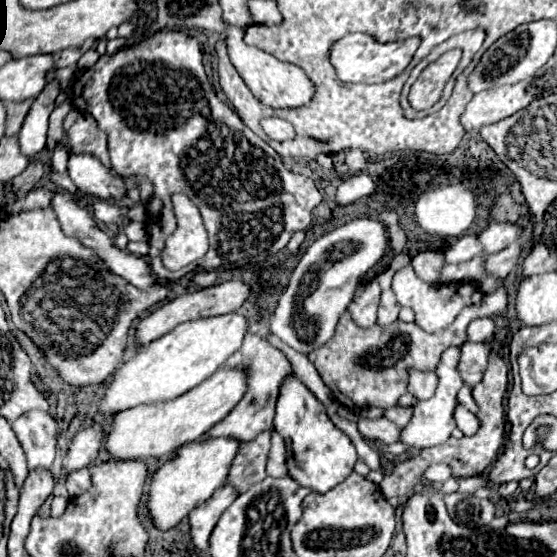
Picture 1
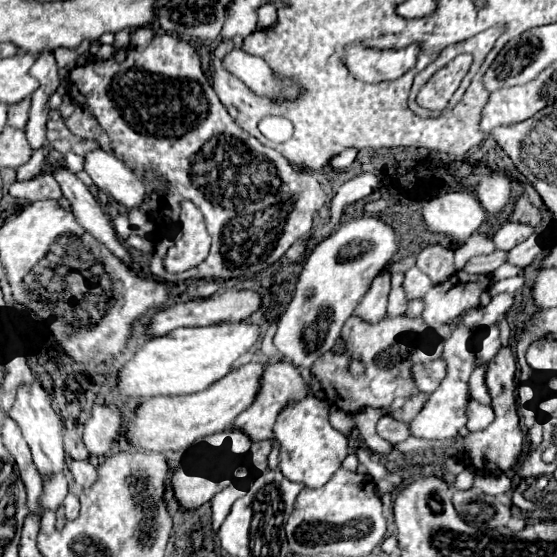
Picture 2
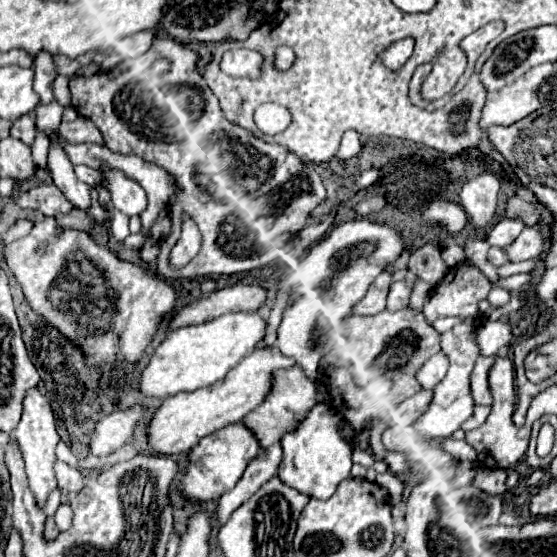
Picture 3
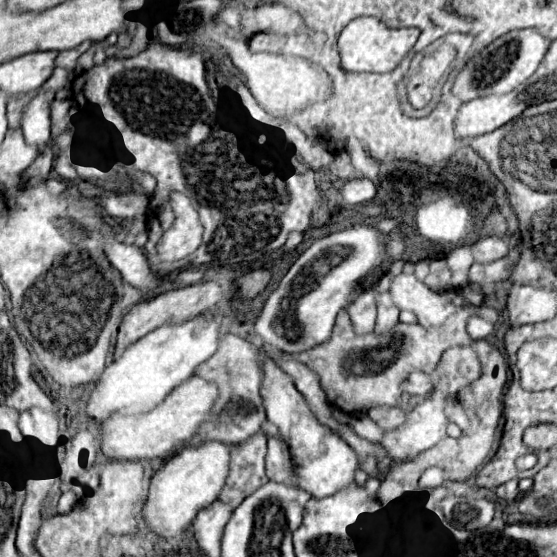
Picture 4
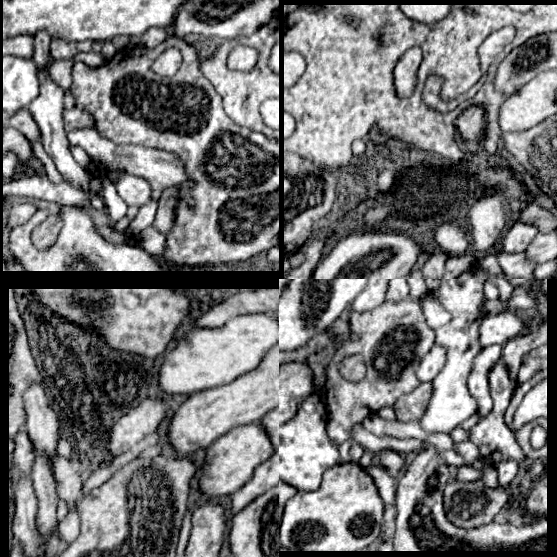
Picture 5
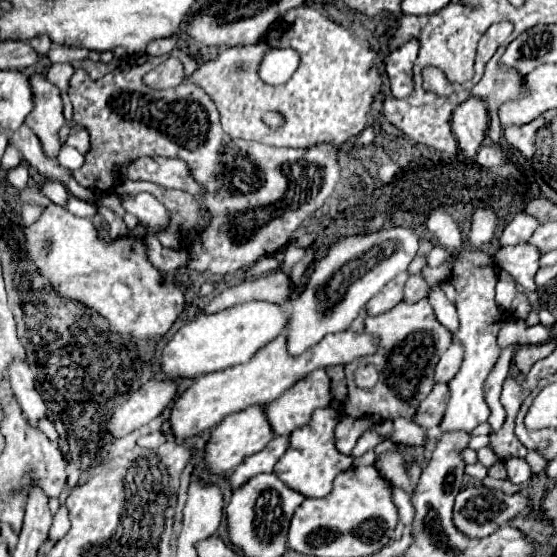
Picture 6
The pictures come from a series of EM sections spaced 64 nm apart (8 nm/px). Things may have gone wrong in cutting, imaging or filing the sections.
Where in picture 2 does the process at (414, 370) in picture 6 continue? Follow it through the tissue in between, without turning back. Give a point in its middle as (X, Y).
(392, 347)

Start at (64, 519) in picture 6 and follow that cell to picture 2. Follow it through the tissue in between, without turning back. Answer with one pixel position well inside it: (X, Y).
(72, 505)

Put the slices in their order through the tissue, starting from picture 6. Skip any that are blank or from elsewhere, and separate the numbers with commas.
6, 5, 3, 2, 1, 4

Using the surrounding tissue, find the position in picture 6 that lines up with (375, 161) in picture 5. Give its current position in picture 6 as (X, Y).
(370, 156)

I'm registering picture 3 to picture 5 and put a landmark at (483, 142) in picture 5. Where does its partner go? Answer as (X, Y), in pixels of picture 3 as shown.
(475, 133)

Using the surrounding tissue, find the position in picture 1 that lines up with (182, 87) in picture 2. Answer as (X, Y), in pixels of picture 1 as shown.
(182, 81)

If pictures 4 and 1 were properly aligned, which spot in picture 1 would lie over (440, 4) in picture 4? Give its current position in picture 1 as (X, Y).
(444, 6)

